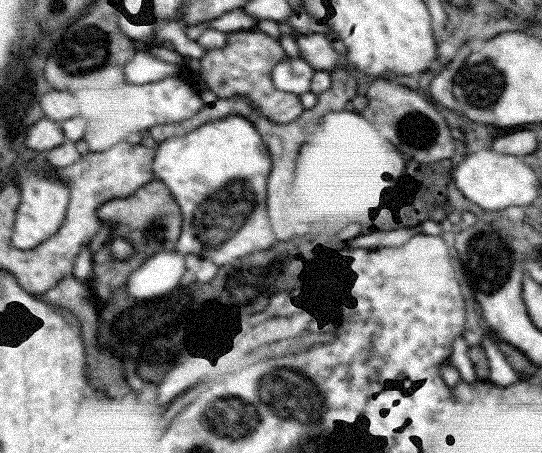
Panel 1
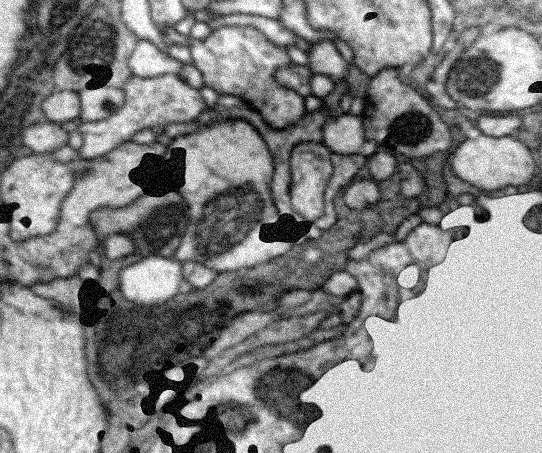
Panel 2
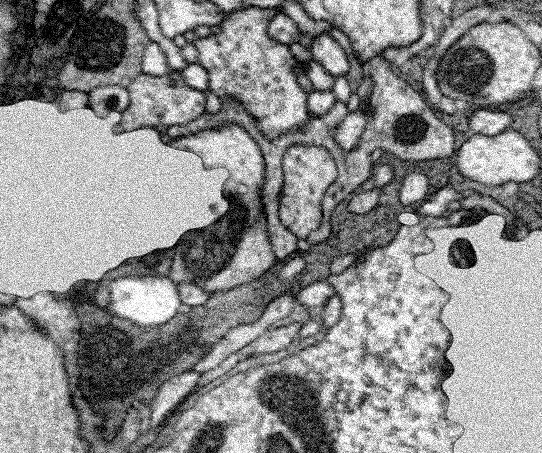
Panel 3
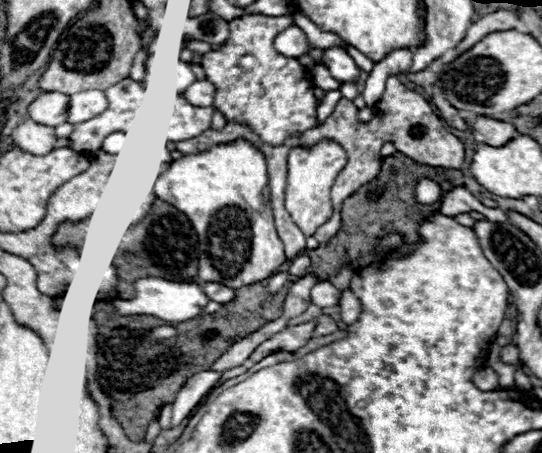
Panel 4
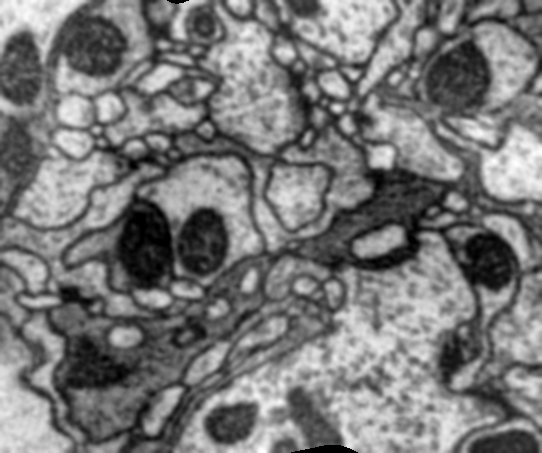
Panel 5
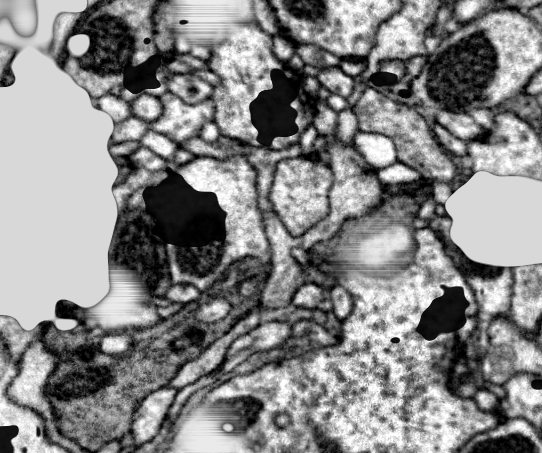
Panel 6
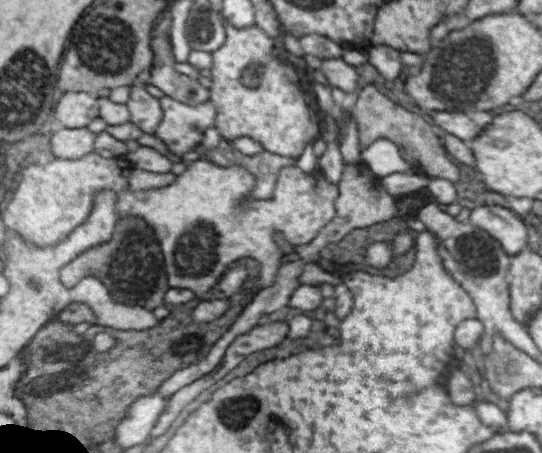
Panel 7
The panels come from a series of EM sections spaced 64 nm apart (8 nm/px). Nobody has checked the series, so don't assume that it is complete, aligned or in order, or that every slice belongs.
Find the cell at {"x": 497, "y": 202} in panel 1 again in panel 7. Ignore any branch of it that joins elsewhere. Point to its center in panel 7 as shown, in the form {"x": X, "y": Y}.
{"x": 516, "y": 157}

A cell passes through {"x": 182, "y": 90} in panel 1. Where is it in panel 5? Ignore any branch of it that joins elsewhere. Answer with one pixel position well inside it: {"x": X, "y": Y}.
{"x": 160, "y": 114}

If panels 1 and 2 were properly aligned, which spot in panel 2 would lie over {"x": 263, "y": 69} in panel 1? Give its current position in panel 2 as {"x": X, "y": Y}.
{"x": 262, "y": 66}

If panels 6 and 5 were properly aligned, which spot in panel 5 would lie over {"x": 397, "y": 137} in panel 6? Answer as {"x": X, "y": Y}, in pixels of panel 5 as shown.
{"x": 398, "y": 143}

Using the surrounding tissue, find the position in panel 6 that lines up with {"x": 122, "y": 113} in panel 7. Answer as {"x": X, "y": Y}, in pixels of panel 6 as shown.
{"x": 124, "y": 112}

